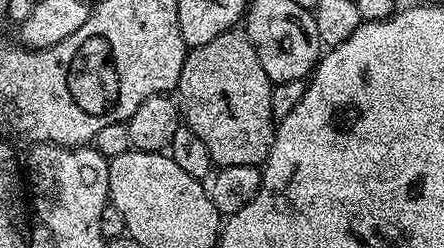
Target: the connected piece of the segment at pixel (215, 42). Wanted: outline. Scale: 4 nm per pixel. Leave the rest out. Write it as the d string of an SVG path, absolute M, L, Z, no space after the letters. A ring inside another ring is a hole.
M231 30L204 42L204 46L187 51L184 70L180 70L180 82L176 89L176 103L185 127L193 130L208 146L211 165L218 168L228 166L255 166L265 161L274 141L276 124L272 114L272 81L260 66L260 58L246 37L245 31Z

